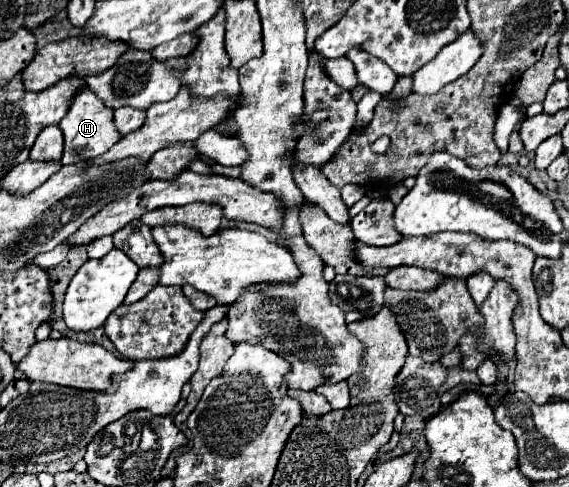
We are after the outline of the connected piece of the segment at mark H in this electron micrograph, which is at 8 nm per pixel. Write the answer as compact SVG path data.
M81 89L73 103L69 113L63 117L63 121L59 123L63 137L65 137L65 151L61 157L63 165L71 165L71 163L79 163L79 161L89 161L95 159L103 153L107 153L123 135L115 129L113 123L113 109L107 107L91 89Z

